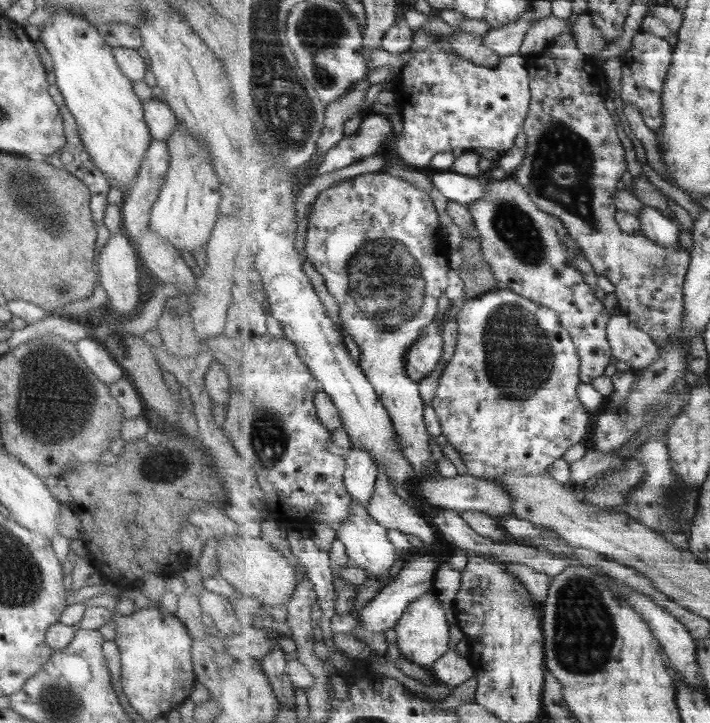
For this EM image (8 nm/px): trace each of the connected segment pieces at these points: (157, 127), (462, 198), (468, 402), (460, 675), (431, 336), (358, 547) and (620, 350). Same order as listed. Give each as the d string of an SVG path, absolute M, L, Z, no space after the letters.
M157 98L142 102L145 124L150 132L150 138L164 141L173 132L176 120L169 106Z
M453 170L434 171L431 174L432 184L447 200L470 205L473 201L486 195L488 185L476 178Z
M497 289L485 296L482 295L480 298L467 300L457 313L456 322L458 323L458 339L455 353L443 370L435 396L432 399L432 407L441 421L443 435L448 438L449 444L458 451L460 458L467 467L467 473L477 478L493 479L502 476L505 471L511 470L518 471L520 474L543 474L556 460L563 458L565 452L571 446L583 442L583 438L589 432L589 424L594 421L578 394L582 383L580 378L581 357L572 334L566 328L563 328L555 311L537 306L537 304L509 289Z
M456 649L445 653L429 670L440 684L444 683L452 688L463 685L475 675L469 655L459 655Z
M432 322L424 329L424 336L419 337L415 344L409 347L407 358L407 372L409 378L415 382L421 382L423 378L431 376L433 370L443 356L443 336L437 322Z
M354 500L351 510L352 514L337 532L337 537L345 543L350 560L363 570L368 570L371 577L377 579L377 576L385 574L387 570L391 570L397 564L397 560L400 558L398 548L391 542L388 528L381 526L375 518L371 517L367 508Z
M623 313L612 315L608 322L608 339L613 356L629 364L633 370L643 370L653 362L659 362L661 347L648 332L637 328Z

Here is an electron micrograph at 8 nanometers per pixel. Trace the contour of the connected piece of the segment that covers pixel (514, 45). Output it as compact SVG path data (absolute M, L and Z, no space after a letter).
M532 9L528 11L528 14L524 14L522 19L514 22L514 24L501 29L489 30L486 35L482 36L483 44L501 58L519 55L519 48L523 44L523 36L527 34L527 30L537 21L531 21L533 19Z

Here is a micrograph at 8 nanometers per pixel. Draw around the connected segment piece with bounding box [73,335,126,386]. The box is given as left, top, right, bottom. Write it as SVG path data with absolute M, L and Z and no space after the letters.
M91 335L78 339L73 343L81 361L101 382L111 386L117 380L126 377L126 373L111 358L109 351L103 346L100 340L96 340Z

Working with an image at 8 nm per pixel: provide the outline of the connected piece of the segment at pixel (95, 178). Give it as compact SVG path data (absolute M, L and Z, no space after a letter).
M48 85L48 91L51 95L51 98L53 99L53 102L57 105L60 115L62 116L65 144L61 146L60 149L53 151L53 154L42 155L38 157L38 159L49 163L51 166L53 166L53 168L58 168L59 170L64 170L65 172L72 174L89 189L89 208L90 213L92 214L92 222L95 223L95 225L99 225L99 223L102 223L103 221L103 212L105 212L105 206L108 204L105 198L107 196L107 191L110 188L110 184L107 183L105 175L100 170L95 168L95 165L91 162L88 152L85 150L85 148L83 148L81 139L78 135L76 122L74 121L70 110L66 107L66 104L64 103L63 97L57 88L57 85Z

